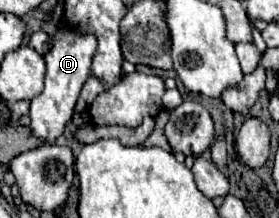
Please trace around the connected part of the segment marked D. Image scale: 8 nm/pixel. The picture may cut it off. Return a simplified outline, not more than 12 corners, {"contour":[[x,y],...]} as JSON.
{"contour":[[54,34],[32,136],[54,144],[90,76],[96,38]]}

